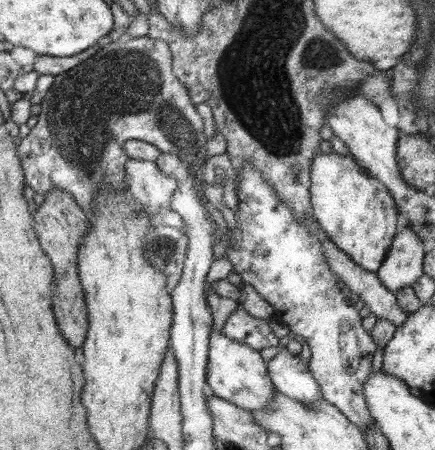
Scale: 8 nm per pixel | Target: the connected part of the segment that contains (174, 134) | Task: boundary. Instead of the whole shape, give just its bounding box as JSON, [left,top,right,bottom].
[18,36,211,214]

